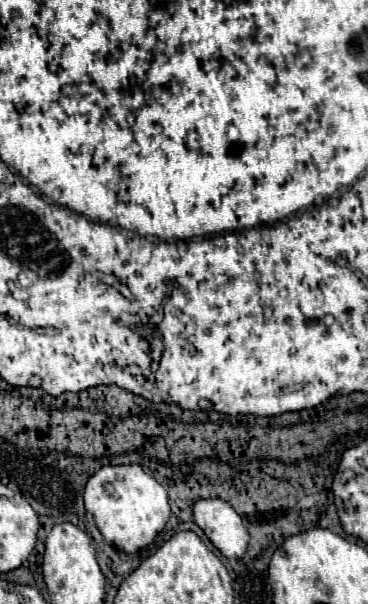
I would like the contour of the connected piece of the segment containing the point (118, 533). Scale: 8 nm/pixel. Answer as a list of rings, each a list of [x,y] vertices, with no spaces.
[[[108,465],[96,471],[86,483],[84,507],[92,513],[104,539],[126,553],[136,553],[150,545],[170,517],[166,489],[154,477],[146,475],[140,465]]]

